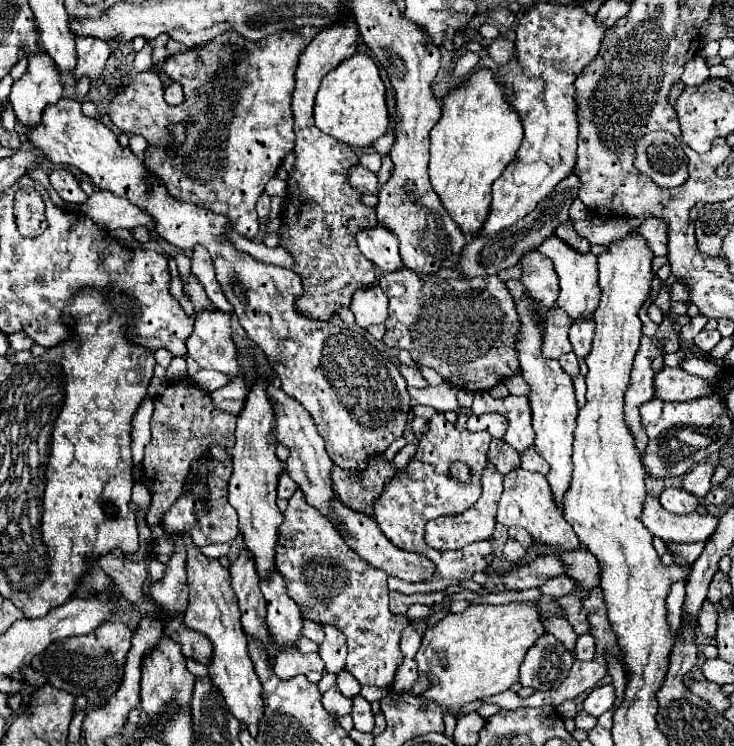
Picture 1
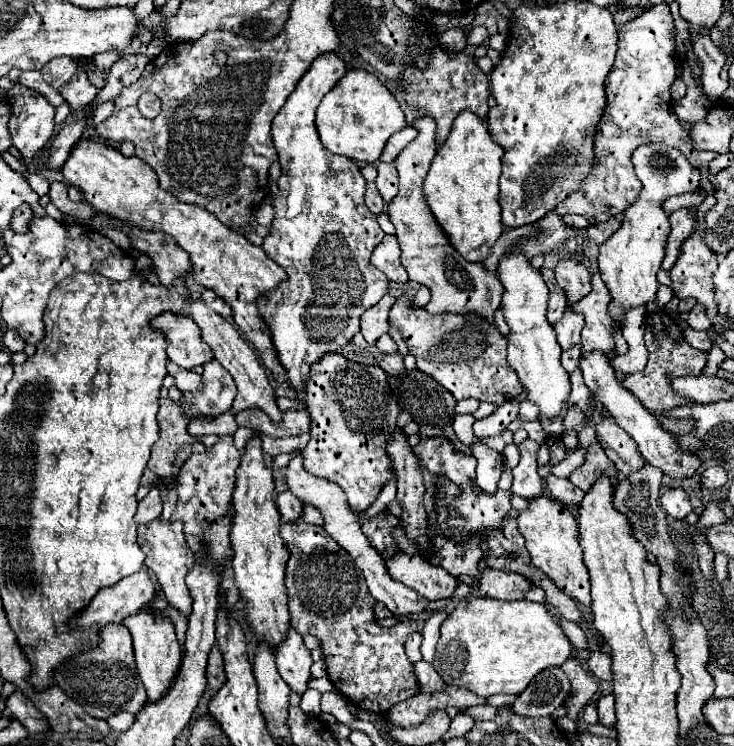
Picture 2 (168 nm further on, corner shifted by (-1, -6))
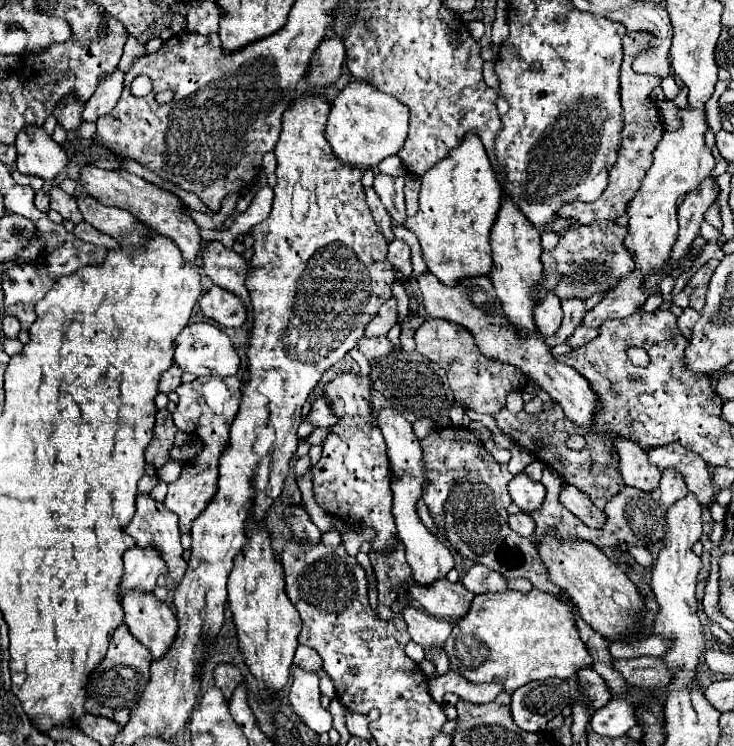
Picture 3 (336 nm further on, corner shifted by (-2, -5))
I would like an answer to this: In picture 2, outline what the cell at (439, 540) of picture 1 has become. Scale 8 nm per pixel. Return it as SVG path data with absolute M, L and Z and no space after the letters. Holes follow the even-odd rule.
M472 444L472 454L478 460L476 466L476 484L488 492L494 494L498 490L498 480L502 474L502 456L490 448L486 448L484 444Z

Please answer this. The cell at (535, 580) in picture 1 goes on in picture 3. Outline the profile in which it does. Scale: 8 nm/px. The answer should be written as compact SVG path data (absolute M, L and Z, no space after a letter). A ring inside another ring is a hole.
M473 565L467 569L467 573L459 579L471 593L501 593L507 589L507 581L503 575L497 571L483 567L483 565Z

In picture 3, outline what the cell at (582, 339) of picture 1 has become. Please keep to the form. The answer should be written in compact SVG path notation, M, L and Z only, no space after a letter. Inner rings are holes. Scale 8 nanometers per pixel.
M677 443L651 449L651 451L647 451L647 455L649 455L651 463L655 463L659 469L675 467L685 477L689 491L695 493L701 507L709 507L713 503L715 489L711 485L707 463L703 463L703 459L699 459L699 455L695 455L693 451L687 451L685 447L681 447Z

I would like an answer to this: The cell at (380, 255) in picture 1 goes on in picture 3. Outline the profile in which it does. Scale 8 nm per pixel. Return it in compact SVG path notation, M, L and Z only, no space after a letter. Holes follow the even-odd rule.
M395 239L393 243L389 243L389 253L387 253L389 263L399 269L401 273L405 273L407 277L411 277L411 249L405 241Z

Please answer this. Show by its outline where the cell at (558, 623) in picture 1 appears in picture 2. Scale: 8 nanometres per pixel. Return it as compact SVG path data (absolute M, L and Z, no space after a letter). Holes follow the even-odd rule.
M570 656L564 664L562 664L566 676L570 678L570 684L572 684L572 698L566 702L566 708L568 708L568 716L572 720L578 718L578 714L582 712L582 708L592 700L594 692L596 692L596 680L590 672L584 670L582 666L582 660L578 656Z

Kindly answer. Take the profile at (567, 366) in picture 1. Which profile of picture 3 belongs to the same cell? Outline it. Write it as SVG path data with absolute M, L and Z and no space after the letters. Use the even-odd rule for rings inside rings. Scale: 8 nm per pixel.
M577 327L575 329L575 335L571 335L571 339L567 339L567 343L575 349L575 347L581 347L581 345L585 345L587 341L591 341L591 339L595 339L599 335L599 329L593 329L593 327Z

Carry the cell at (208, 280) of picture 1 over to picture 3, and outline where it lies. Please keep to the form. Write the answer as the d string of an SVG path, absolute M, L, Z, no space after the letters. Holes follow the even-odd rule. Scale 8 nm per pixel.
M213 285L211 289L207 289L201 295L199 307L205 317L209 317L211 321L215 321L221 327L237 329L247 319L247 309L243 301L237 295L233 295L231 291L225 291L217 285Z

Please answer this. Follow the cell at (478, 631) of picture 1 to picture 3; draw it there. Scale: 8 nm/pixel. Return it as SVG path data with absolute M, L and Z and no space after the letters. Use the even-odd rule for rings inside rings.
M535 587L529 593L507 589L503 593L475 595L469 613L457 621L447 639L445 653L449 657L449 669L463 675L471 683L503 683L509 693L535 679L569 679L579 669L593 663L585 643L579 637L573 609L575 607L569 601Z

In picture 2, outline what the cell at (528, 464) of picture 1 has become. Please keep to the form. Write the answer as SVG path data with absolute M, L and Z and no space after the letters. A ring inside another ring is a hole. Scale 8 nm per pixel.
M548 474L544 478L544 484L548 488L548 492L558 498L560 502L566 502L566 504L578 504L578 500L582 500L584 492L580 488L576 488L568 478L558 478L554 474Z

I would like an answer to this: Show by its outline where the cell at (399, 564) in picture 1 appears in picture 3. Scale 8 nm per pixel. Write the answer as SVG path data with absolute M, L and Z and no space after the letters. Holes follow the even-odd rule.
M439 579L439 583L433 583L431 587L419 587L413 583L409 587L409 595L419 601L429 615L439 619L461 619L467 615L473 593L467 591L459 581L449 583L447 579Z

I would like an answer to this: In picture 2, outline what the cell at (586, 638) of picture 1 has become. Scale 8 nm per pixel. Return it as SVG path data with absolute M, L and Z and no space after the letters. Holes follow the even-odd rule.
M594 650L594 652L590 652L586 664L588 664L588 668L590 668L594 678L598 678L598 680L612 680L612 676L610 676L610 654Z

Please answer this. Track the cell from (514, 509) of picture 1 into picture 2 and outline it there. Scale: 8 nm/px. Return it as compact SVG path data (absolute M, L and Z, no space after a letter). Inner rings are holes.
M536 496L528 500L528 508L518 514L518 528L526 538L526 548L532 556L532 564L540 568L546 576L554 580L554 584L568 596L576 598L586 608L590 606L590 580L588 568L582 562L582 548L578 544L578 522L574 514L564 504L552 496Z

